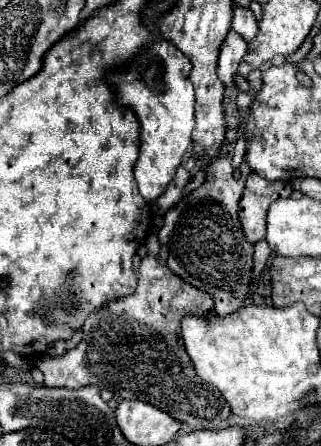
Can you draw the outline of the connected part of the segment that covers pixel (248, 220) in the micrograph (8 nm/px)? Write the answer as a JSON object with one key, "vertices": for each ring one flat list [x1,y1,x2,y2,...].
{"vertices":[[258,174,246,178,244,194,240,200,240,222,246,238,254,244,266,236,266,212,278,198,290,198,292,186,280,180,266,180]]}

